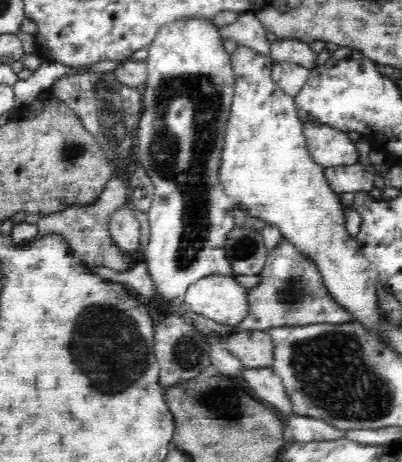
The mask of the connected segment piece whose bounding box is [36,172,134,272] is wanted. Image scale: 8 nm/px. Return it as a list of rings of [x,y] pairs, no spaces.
[[[123,172],[112,174],[105,187],[102,188],[101,194],[98,194],[96,202],[88,205],[74,204],[66,207],[62,212],[43,215],[36,223],[38,226],[37,234],[45,236],[58,234],[63,236],[63,240],[69,244],[69,250],[76,259],[90,269],[97,266],[105,266],[118,272],[129,271],[130,266],[134,265],[133,258],[122,252],[121,248],[114,244],[110,237],[109,222],[111,216],[126,202],[129,188],[126,180],[122,180]]]

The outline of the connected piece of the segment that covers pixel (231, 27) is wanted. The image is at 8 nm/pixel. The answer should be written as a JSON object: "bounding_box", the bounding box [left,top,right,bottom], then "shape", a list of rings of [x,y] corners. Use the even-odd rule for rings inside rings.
{"bounding_box":[219,12,270,55],"shape":[[[253,12],[239,13],[234,23],[219,28],[219,34],[224,41],[233,40],[237,45],[266,55],[270,52],[270,42],[266,39],[266,30]]]}

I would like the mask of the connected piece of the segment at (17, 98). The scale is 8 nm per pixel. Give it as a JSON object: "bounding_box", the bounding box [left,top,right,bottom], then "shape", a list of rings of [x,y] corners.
{"bounding_box":[10,61,76,112],"shape":[[[43,61],[42,65],[32,72],[29,78],[18,79],[13,85],[14,104],[10,112],[17,111],[18,108],[22,108],[22,105],[32,103],[41,93],[48,92],[56,80],[62,78],[62,76],[74,74],[74,72],[76,72],[74,68]]]}

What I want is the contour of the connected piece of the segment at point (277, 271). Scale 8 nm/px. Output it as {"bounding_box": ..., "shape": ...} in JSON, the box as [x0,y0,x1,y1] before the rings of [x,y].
{"bounding_box":[239,239,353,331],"shape":[[[282,239],[278,247],[267,254],[267,262],[259,274],[260,283],[256,288],[248,291],[248,302],[250,302],[249,313],[243,318],[239,325],[239,331],[266,331],[267,329],[278,329],[279,327],[306,327],[314,324],[345,324],[353,322],[353,316],[346,309],[341,308],[327,292],[325,284],[317,264],[308,257],[302,255],[294,244]]]}

